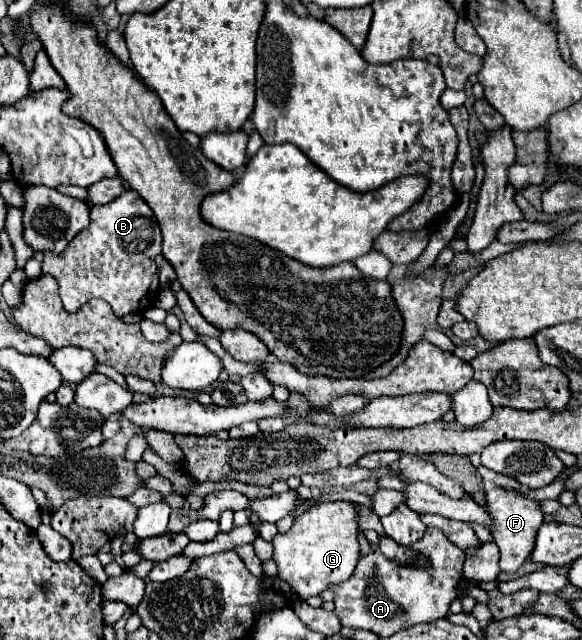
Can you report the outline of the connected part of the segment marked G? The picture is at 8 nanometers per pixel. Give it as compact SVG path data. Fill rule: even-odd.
M340 500L314 506L298 516L286 534L276 534L272 558L278 564L278 576L286 580L302 600L328 590L354 572L360 558L358 534L358 508L354 502Z

